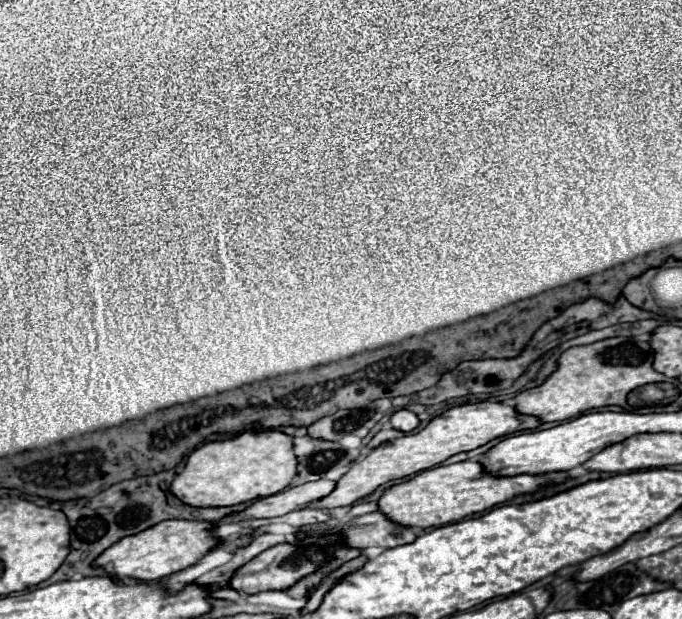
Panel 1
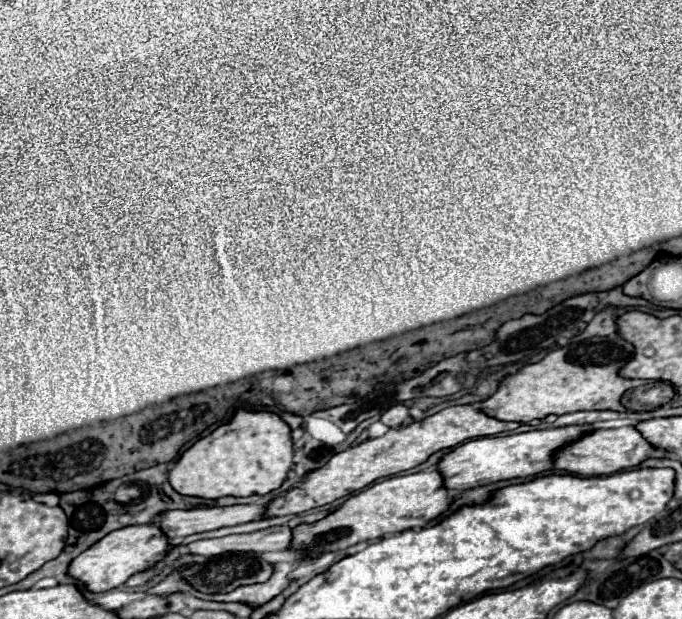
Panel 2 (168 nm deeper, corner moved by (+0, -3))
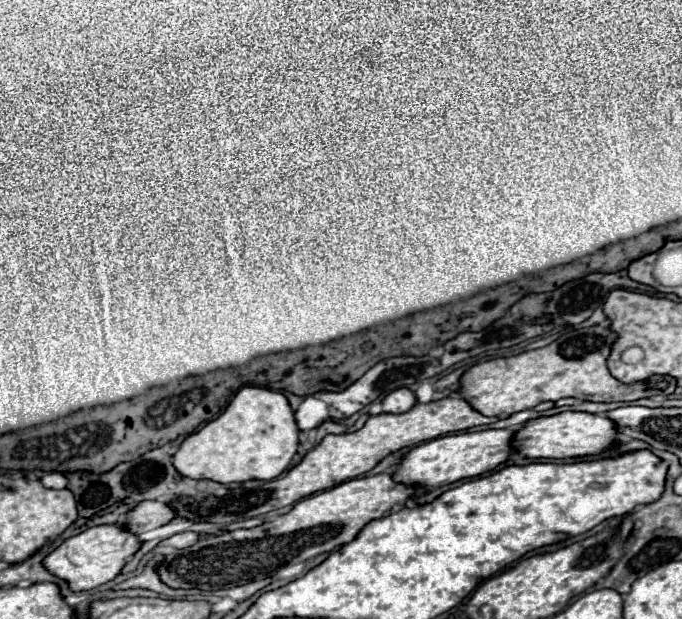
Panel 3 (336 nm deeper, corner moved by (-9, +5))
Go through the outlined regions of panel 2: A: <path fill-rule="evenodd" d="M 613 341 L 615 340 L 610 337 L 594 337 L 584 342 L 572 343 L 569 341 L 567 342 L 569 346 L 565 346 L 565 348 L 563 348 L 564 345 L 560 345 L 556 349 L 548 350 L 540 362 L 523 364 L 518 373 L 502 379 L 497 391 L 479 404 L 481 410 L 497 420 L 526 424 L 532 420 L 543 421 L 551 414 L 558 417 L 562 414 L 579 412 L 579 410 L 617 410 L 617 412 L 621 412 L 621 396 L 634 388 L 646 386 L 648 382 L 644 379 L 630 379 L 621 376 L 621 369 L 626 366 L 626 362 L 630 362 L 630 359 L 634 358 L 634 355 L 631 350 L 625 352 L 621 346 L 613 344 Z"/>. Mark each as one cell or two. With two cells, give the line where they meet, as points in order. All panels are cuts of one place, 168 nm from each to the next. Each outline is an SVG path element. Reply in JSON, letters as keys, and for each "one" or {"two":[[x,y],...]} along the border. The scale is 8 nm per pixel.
{"A":"one"}

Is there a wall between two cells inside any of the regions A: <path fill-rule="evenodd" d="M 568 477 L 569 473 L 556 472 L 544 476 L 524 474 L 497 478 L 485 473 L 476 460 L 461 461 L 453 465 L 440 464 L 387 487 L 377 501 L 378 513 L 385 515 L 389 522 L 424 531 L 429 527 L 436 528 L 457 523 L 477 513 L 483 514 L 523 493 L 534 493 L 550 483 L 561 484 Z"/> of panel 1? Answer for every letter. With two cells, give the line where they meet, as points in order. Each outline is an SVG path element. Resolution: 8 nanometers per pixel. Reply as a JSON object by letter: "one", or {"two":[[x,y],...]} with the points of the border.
{"A":"one"}

